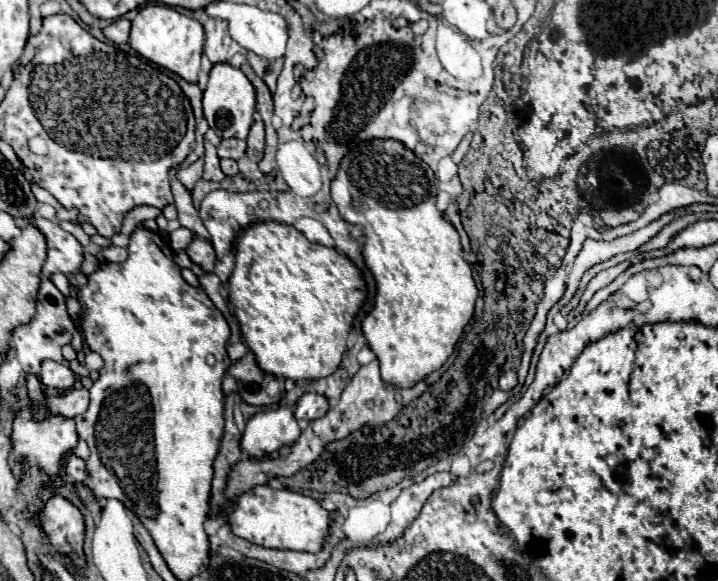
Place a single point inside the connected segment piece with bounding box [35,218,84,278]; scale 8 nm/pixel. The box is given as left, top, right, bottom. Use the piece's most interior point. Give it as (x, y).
(65, 255)

